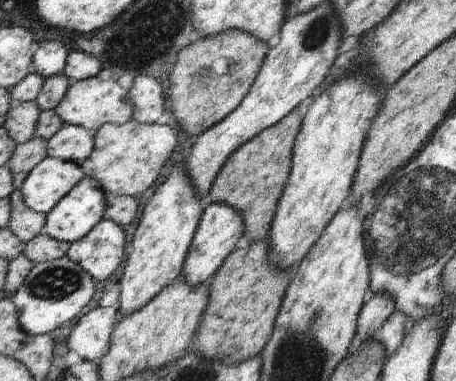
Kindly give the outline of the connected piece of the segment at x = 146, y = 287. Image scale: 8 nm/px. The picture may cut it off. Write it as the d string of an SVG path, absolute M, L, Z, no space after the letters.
M182 161L175 164L167 180L159 185L144 207L133 242L126 255L126 267L120 279L120 313L124 317L142 309L164 287L176 282L182 271L189 245L201 219L203 209L195 195Z

